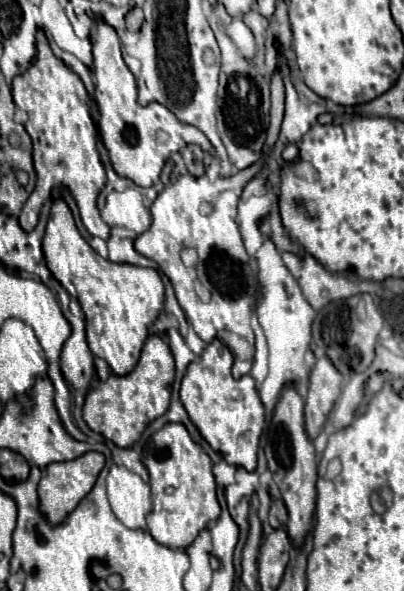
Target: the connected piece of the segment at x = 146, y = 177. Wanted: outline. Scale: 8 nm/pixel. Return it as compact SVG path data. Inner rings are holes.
M96 18L96 26L92 32L92 76L94 76L94 100L98 104L100 120L98 130L102 142L110 154L112 166L118 174L132 180L138 186L152 186L158 182L164 162L172 152L180 150L180 144L197 144L204 151L212 152L214 148L198 128L192 128L180 122L166 106L150 104L140 106L136 102L136 82L132 72L122 60L120 38L116 30L106 24L102 18Z

